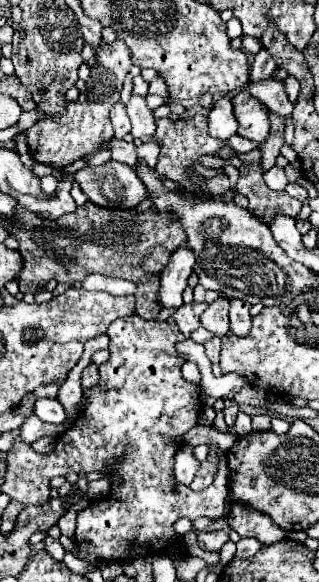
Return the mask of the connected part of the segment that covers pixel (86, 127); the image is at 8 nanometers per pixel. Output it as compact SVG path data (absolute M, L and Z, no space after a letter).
M120 42L118 44L102 44L96 54L96 64L92 66L90 78L86 80L86 90L82 90L76 100L72 100L72 102L66 100L64 112L46 114L46 112L34 108L34 112L40 114L38 122L34 126L30 126L28 130L18 132L26 138L30 156L40 164L52 166L54 170L58 170L62 174L62 178L68 178L66 168L72 162L76 162L78 158L82 158L86 154L92 154L94 150L102 148L108 140L112 140L114 130L112 130L108 114L110 114L110 108L120 102L122 82L130 70L130 66L132 66L132 60L130 60L130 50L126 44L120 44Z

